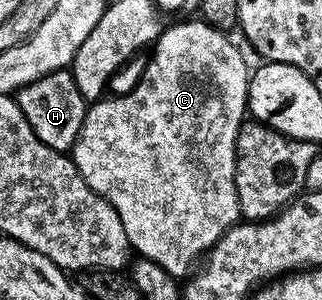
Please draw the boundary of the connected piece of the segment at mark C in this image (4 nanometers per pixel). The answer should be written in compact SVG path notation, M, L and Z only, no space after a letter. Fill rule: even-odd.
M186 17L183 23L174 23L171 27L169 24L153 44L154 56L147 61L146 68L143 69L142 76L138 79L138 84L127 95L118 95L115 99L103 97L87 106L84 125L72 148L72 158L76 169L80 169L80 177L84 177L84 181L88 181L92 190L100 197L107 199L112 205L112 209L116 209L131 248L141 258L160 265L160 269L164 269L179 281L185 280L195 270L196 264L205 256L206 252L214 247L216 241L220 241L222 234L240 219L238 194L234 180L234 160L238 131L242 128L248 115L246 102L248 101L252 67L251 64L246 64L241 49L230 38L231 36L227 32L208 25L200 17Z

